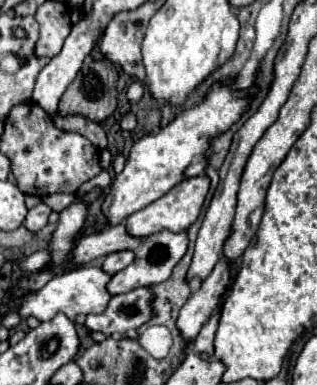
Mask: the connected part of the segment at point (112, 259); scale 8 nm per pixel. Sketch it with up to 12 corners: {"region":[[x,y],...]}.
{"region":[[117,251],[105,257],[103,269],[111,275],[135,259],[133,251]]}

